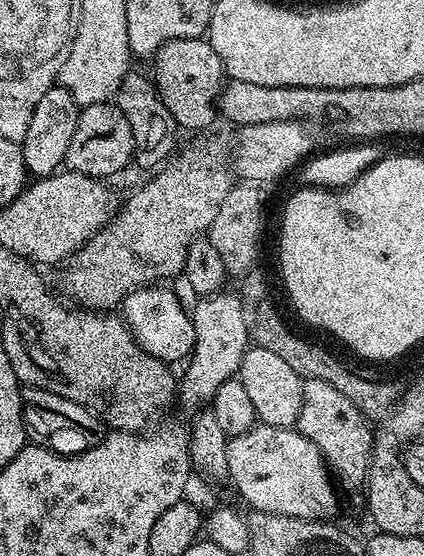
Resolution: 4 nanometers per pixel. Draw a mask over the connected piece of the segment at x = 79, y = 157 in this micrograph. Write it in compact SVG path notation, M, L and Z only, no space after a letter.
M99 102L81 108L77 128L66 149L65 168L72 172L92 176L95 179L110 179L133 162L136 146L134 145L133 129L126 115L115 102Z

